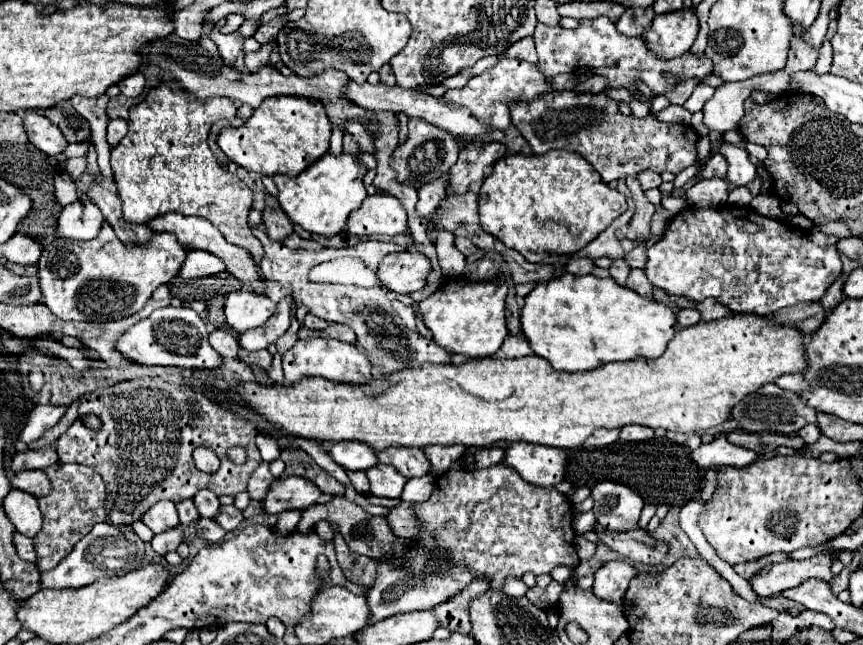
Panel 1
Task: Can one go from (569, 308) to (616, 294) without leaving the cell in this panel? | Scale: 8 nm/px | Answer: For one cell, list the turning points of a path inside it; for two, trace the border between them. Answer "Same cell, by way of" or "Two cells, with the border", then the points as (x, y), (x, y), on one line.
Same cell, by way of (579, 303)

